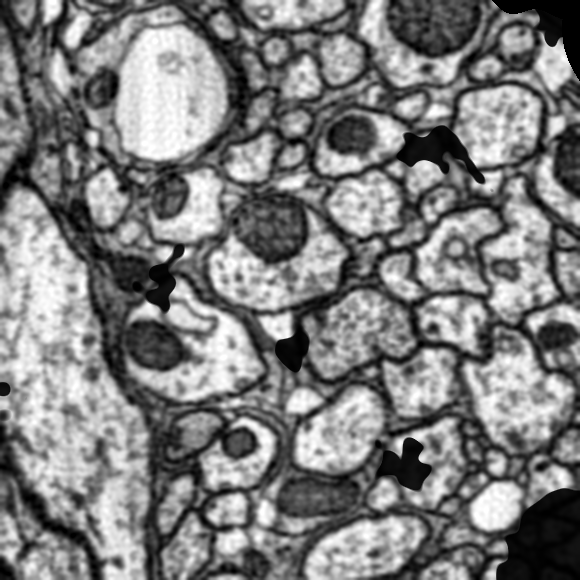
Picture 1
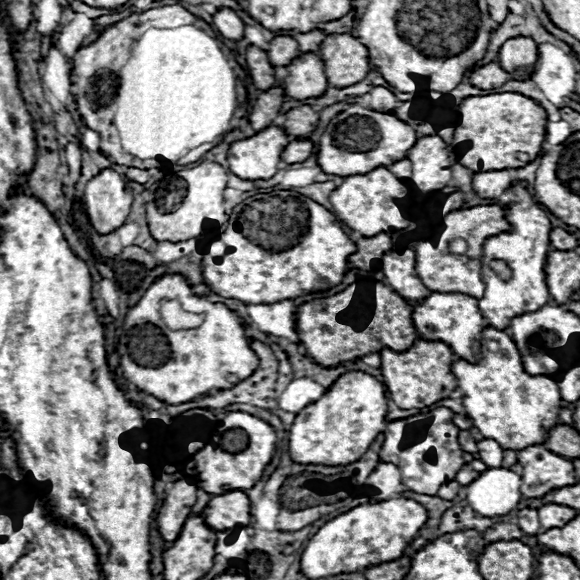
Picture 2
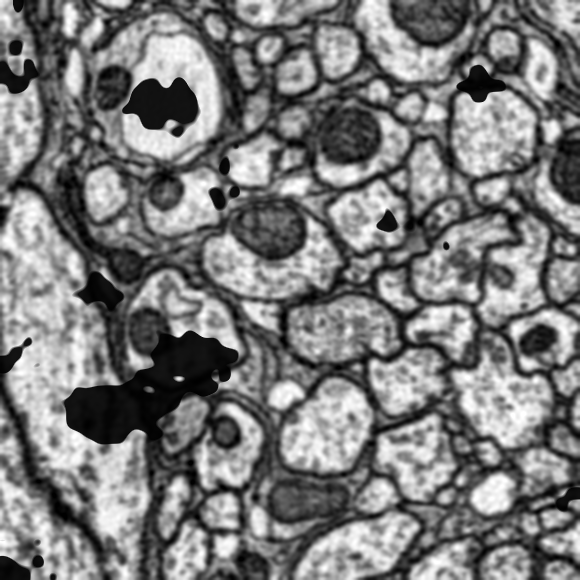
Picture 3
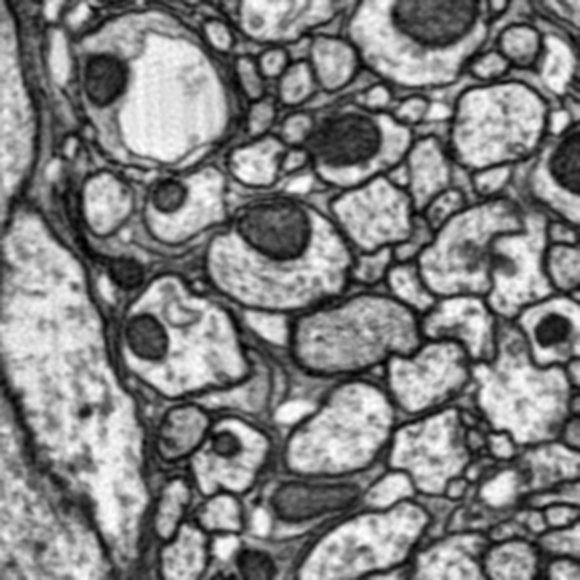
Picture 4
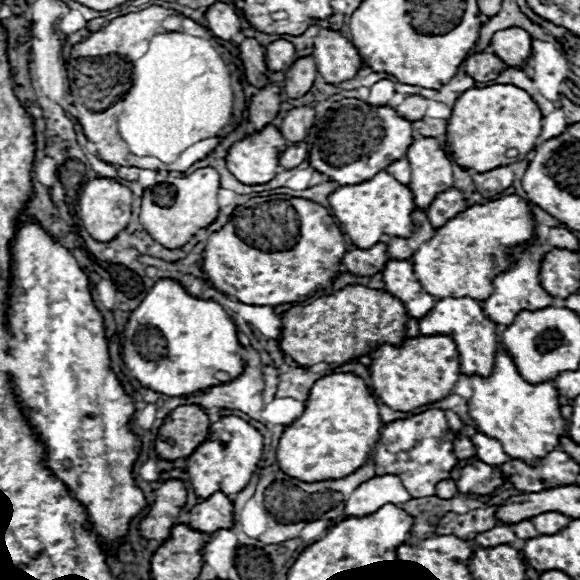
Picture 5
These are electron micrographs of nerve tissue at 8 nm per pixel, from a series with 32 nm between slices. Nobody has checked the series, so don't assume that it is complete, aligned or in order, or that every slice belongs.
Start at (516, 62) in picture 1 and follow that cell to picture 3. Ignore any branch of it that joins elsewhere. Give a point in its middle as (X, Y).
(504, 47)

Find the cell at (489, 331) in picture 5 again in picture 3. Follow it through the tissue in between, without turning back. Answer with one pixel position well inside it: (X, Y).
(450, 326)

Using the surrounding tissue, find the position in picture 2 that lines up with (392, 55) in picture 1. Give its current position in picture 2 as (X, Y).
(396, 59)

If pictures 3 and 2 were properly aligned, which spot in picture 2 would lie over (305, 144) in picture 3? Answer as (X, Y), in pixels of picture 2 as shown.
(310, 139)

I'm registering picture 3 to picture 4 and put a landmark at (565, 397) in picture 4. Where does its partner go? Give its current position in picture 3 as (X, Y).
(548, 405)

